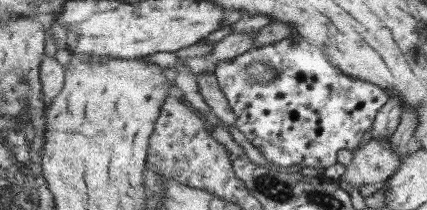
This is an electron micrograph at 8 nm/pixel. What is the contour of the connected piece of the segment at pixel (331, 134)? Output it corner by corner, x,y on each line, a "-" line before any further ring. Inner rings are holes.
291,35
290,37
285,38
284,41
274,45
264,46
264,48
253,48
237,59
222,61
216,67
216,75
222,92
226,95
230,106
237,116
235,126
247,137
247,140
253,144
253,146
259,149
259,152
270,162
271,166
275,168
278,166
294,166
294,164
311,166
315,169
325,169
328,168
328,166
334,166
334,164
338,162
338,152
340,152
340,150
344,150
344,148
347,148
348,150
359,148
358,146
360,146
360,142
362,142
366,130
368,130
368,128
373,128
378,111
380,111
391,99
389,92
386,89
364,79
353,79
350,75
343,73
339,66
326,56
324,50
310,44
310,42
306,42
306,40
302,40
302,37
298,40
294,35

